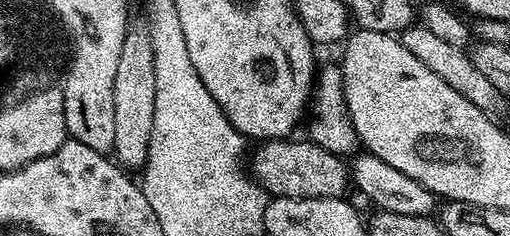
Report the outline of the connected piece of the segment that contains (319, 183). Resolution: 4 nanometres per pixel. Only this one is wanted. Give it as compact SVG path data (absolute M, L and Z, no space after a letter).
M265 140L253 154L251 173L260 183L265 193L278 198L345 198L351 190L351 170L346 159L319 148L311 141L293 142L294 140Z

